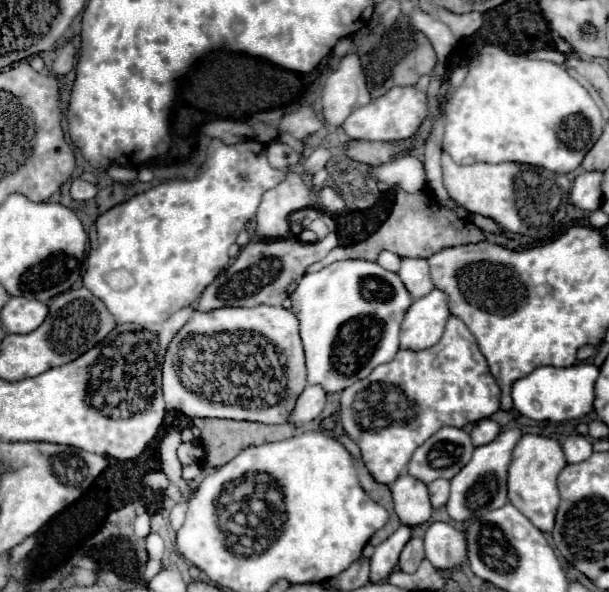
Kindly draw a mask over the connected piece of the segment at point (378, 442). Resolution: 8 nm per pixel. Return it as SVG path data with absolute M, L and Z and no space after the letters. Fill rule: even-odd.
M450 316L438 344L422 352L398 350L396 358L354 382L342 392L340 422L346 434L360 446L370 474L382 482L394 482L410 462L414 450L438 428L464 428L500 410L500 388L480 354L472 332L458 316Z

